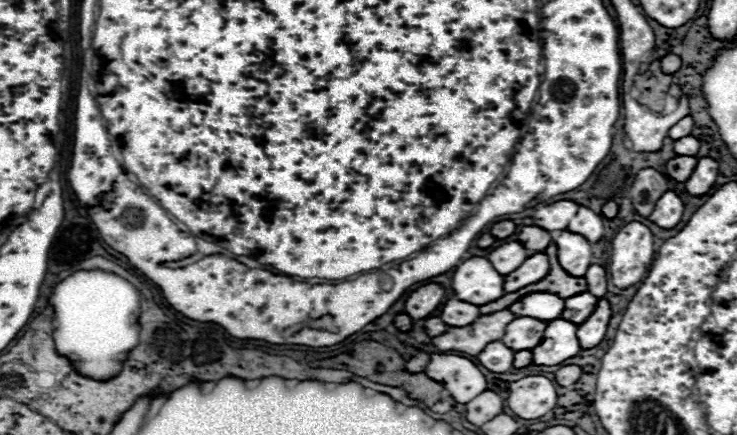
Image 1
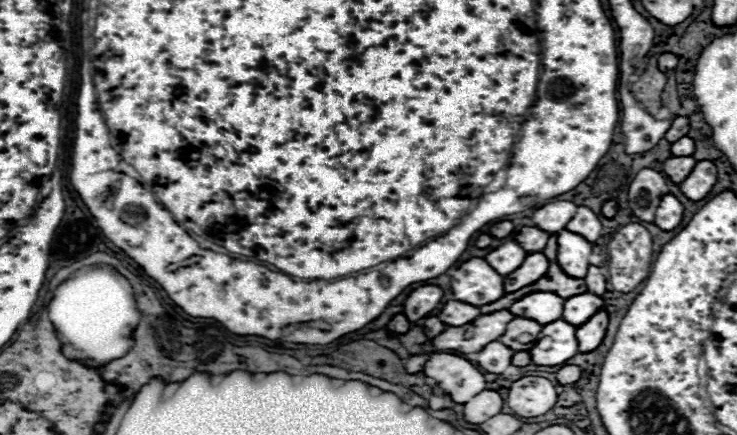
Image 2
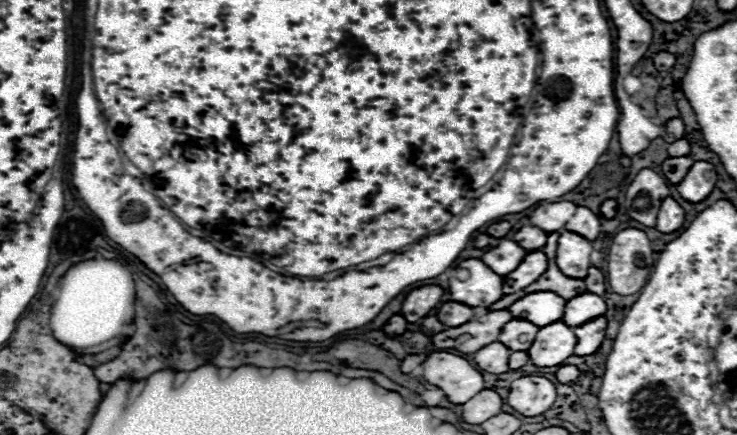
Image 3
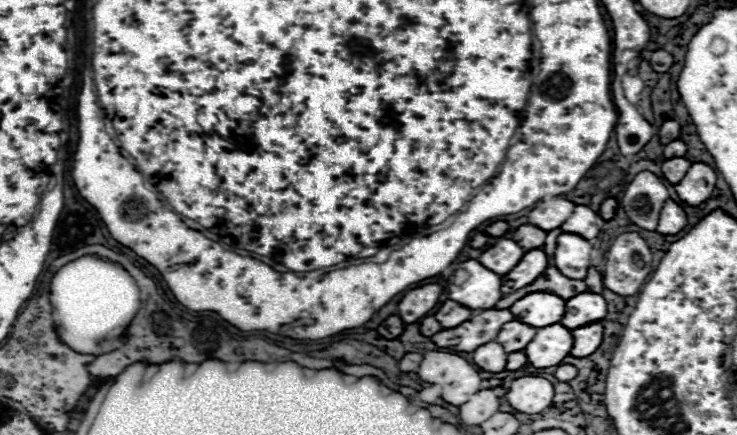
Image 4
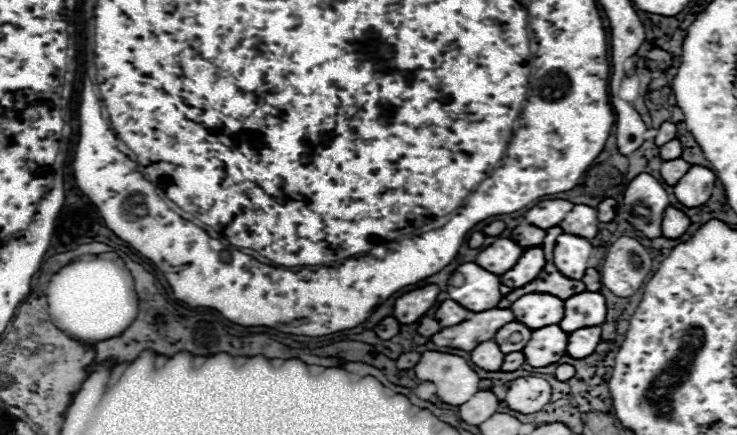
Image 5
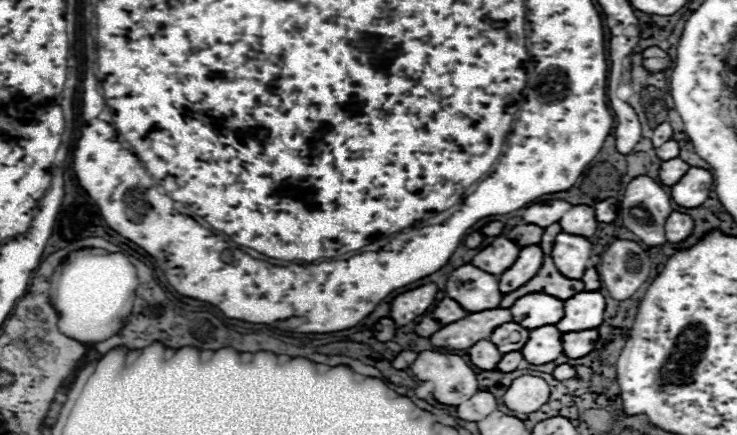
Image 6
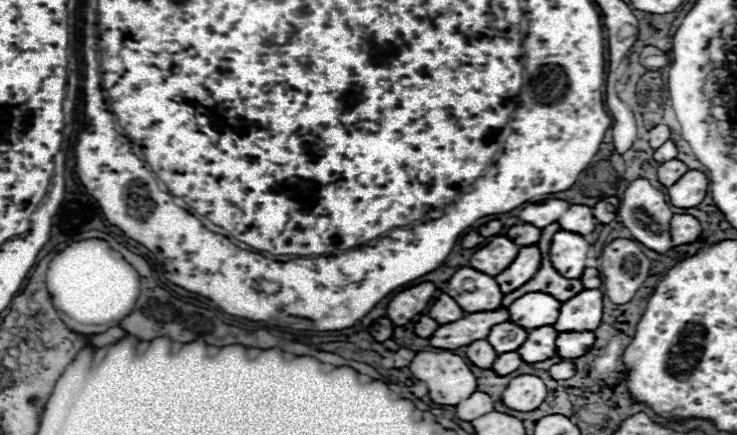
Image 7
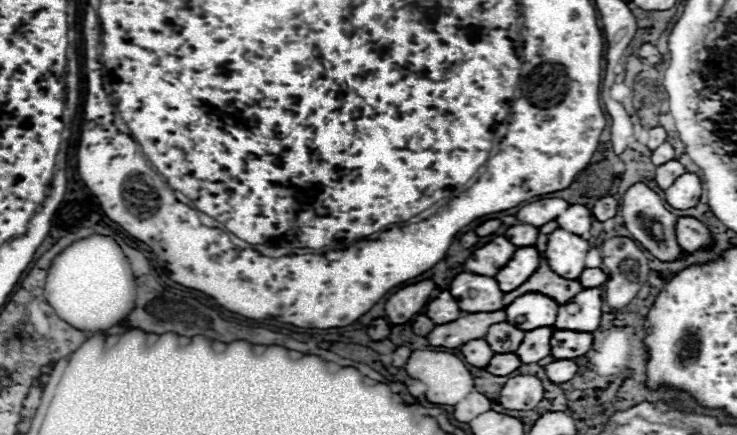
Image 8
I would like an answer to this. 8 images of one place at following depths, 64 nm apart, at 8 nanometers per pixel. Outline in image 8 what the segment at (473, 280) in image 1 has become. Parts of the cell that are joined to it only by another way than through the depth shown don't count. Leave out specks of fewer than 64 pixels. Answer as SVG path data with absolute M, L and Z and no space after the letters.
M460 272L450 284L452 296L466 312L492 312L492 308L504 308L498 284L490 276L480 276L472 272Z

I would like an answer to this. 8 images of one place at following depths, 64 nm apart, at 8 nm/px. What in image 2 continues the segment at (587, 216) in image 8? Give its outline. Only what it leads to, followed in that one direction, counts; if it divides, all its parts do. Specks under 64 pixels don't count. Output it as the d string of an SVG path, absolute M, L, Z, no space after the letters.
M578 208L576 216L566 224L566 230L584 236L590 242L596 242L602 236L600 218L590 208Z

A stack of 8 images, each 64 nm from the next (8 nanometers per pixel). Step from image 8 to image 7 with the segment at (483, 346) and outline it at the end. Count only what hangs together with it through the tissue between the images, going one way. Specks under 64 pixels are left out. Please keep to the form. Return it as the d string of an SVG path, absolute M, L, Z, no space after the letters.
M476 340L476 342L468 344L466 346L466 356L474 366L478 366L482 370L492 368L492 362L496 360L496 352L486 340Z

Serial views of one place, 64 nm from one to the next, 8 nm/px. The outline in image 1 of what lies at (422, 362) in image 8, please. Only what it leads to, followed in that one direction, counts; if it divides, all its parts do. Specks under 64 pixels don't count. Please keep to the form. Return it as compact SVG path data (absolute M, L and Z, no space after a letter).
M432 354L428 366L424 368L424 374L444 384L450 396L460 404L466 404L468 400L476 398L480 392L486 390L484 374L474 362L462 356Z

